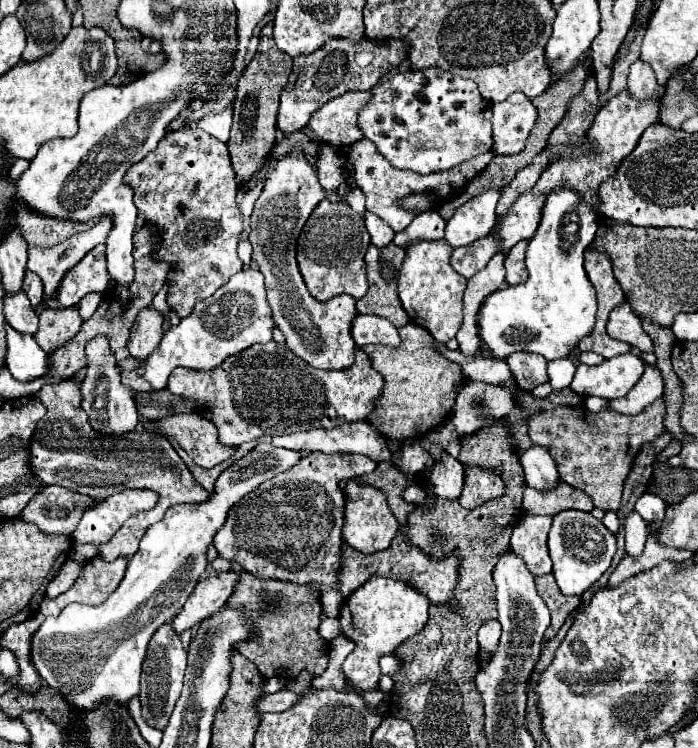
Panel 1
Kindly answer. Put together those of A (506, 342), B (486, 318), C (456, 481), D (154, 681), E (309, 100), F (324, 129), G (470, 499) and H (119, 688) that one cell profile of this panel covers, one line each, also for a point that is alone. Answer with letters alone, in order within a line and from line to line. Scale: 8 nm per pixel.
A B
C
D
E
F
G
H

